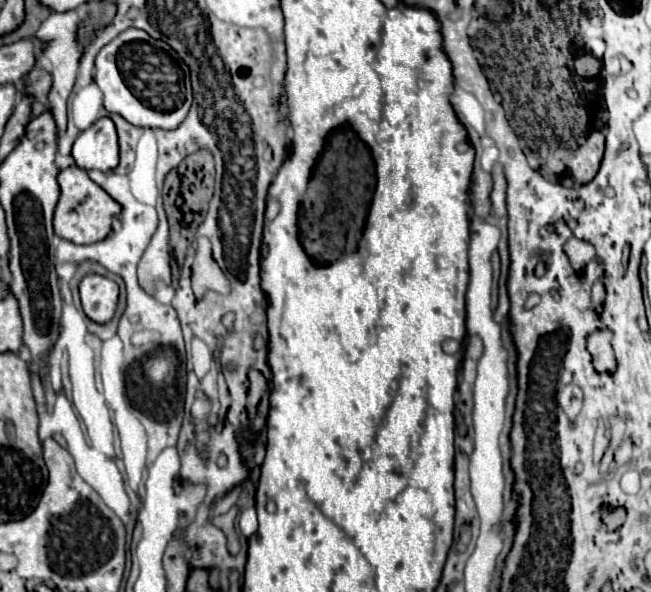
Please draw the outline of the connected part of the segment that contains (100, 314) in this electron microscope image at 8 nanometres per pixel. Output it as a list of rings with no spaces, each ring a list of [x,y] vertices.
[[[86,275],[80,283],[84,313],[96,323],[108,323],[114,317],[118,295],[118,285],[102,275]]]

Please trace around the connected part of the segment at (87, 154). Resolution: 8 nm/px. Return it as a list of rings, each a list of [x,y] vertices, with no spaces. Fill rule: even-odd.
[[[102,117],[98,119],[90,129],[82,131],[72,147],[72,157],[76,161],[78,167],[82,169],[98,169],[98,171],[112,171],[118,165],[118,135],[116,135],[116,127],[112,123],[110,117]]]

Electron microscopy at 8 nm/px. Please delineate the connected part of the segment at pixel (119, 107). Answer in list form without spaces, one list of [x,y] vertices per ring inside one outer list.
[[[134,27],[100,49],[94,63],[94,81],[104,93],[104,107],[136,127],[172,131],[186,119],[194,99],[190,71],[170,45]]]

